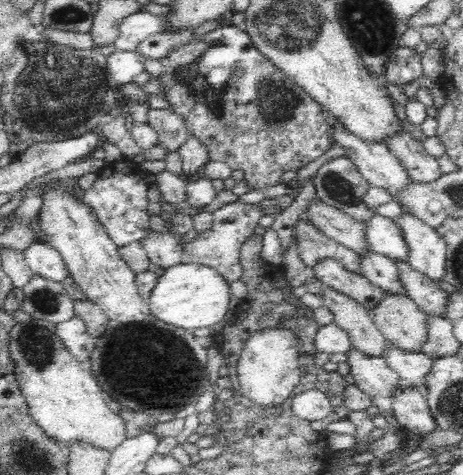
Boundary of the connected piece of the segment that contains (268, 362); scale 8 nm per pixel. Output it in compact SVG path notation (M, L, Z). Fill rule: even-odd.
M264 329L254 333L243 347L236 367L240 393L262 407L277 407L289 399L301 376L298 360L301 341L295 333L290 329Z

